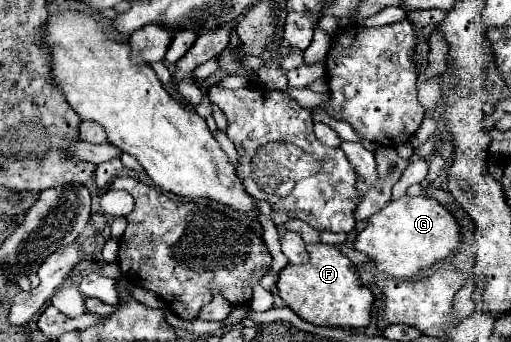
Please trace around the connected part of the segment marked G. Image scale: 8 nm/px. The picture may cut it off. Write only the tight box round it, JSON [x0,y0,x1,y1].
[354,195,460,279]

